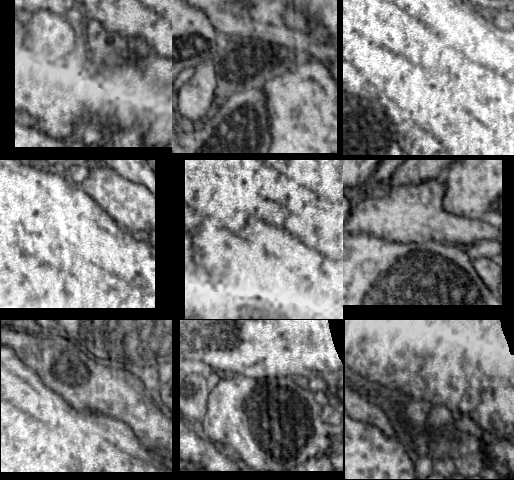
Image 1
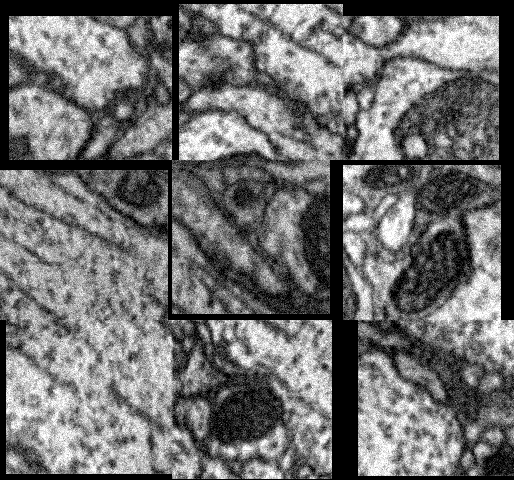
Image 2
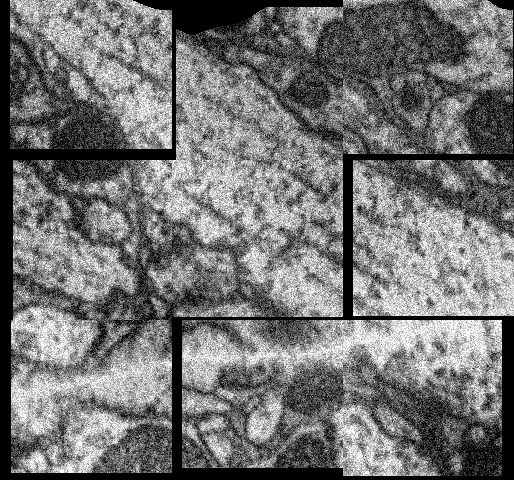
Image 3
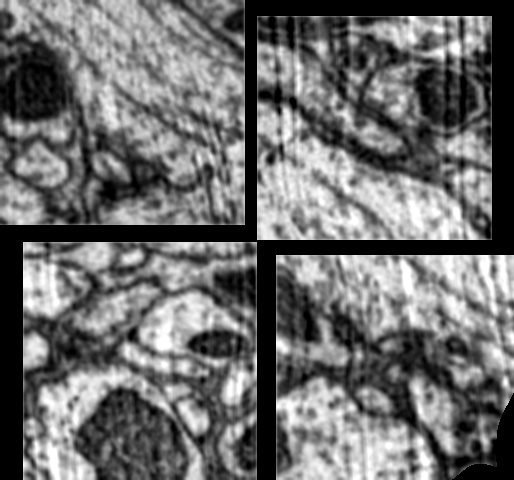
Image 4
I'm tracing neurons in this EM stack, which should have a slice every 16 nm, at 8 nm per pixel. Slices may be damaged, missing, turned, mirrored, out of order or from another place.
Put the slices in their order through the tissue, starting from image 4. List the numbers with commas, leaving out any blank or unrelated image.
4, 3, 1, 2

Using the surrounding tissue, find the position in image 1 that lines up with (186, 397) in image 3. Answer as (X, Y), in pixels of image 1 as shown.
(454, 224)

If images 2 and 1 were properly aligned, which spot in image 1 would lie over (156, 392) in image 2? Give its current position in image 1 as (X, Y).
(67, 243)

